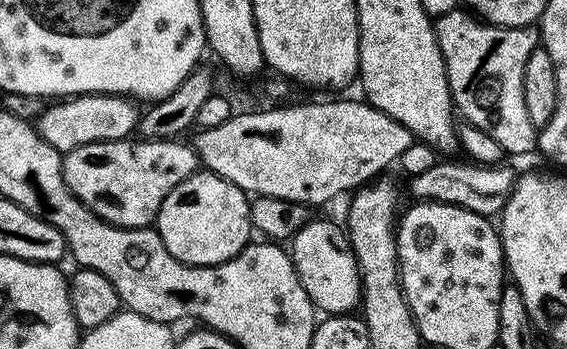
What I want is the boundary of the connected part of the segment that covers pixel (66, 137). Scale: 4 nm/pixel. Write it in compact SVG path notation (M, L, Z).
M83 94L48 107L38 117L38 134L61 154L98 141L127 139L140 124L142 110L133 99L118 94Z

